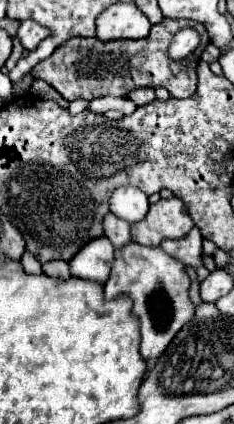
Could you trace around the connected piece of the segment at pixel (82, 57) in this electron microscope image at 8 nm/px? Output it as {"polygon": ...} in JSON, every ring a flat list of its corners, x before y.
{"polygon":[[163,20,161,24,157,26,151,26,151,32,147,38,141,38,141,40,113,40,113,42,101,42,97,38,73,38,73,40,67,40,63,46,59,46,49,58,41,60,33,70,31,70,31,76,33,78,41,78,45,80,47,84,51,84,65,100,73,102,77,98,85,98,85,100,93,100,93,98,99,98,99,96,127,96,129,90,135,90,135,88,141,88,141,86,151,86,151,88,167,88,167,90,173,90,173,98,189,98,195,94,195,86,185,86,185,84,195,84,197,82,197,64,199,64,199,56,201,52,205,50,205,46,209,44,209,36,205,32,203,26,197,28,199,36,201,36,201,44,197,46,197,50,191,54,191,62,173,62,167,54,167,48,171,44,171,36,175,36,179,30,187,28,189,20]]}

